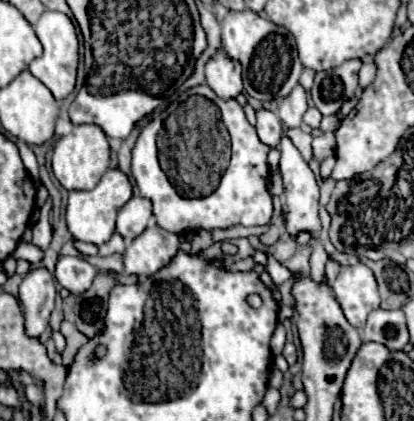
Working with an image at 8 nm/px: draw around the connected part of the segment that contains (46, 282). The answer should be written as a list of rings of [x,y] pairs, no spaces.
[[[38,267],[26,273],[20,283],[20,305],[26,319],[26,335],[40,337],[46,327],[50,313],[54,309],[56,297],[56,281],[54,275],[46,267]]]

